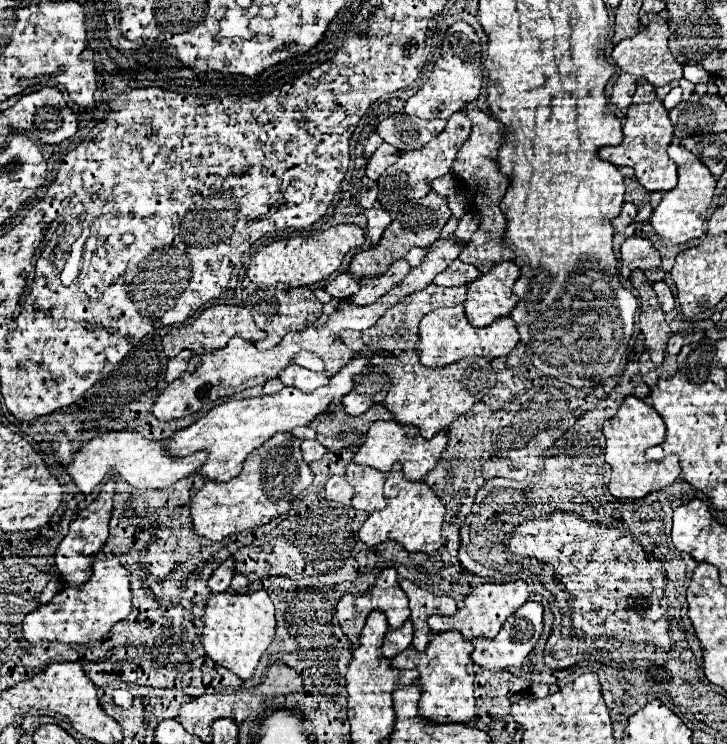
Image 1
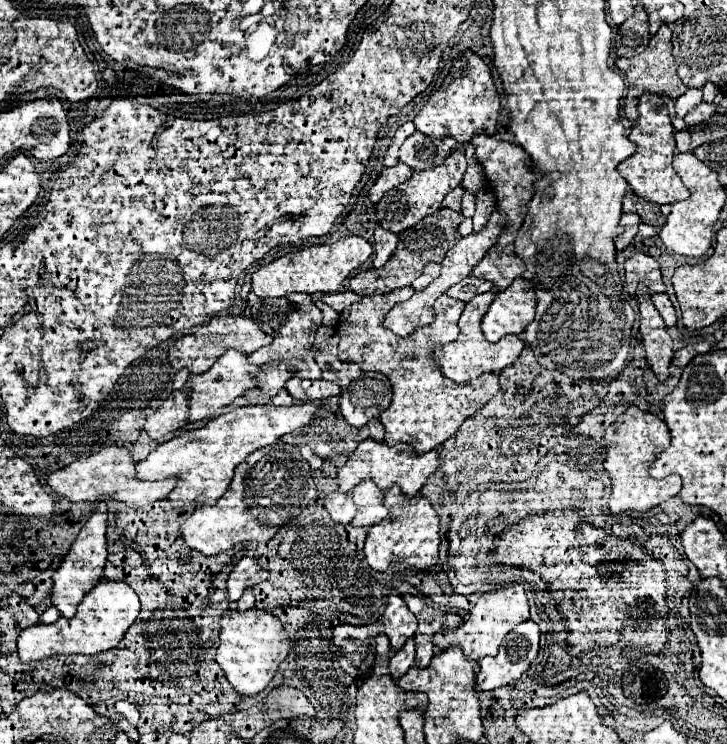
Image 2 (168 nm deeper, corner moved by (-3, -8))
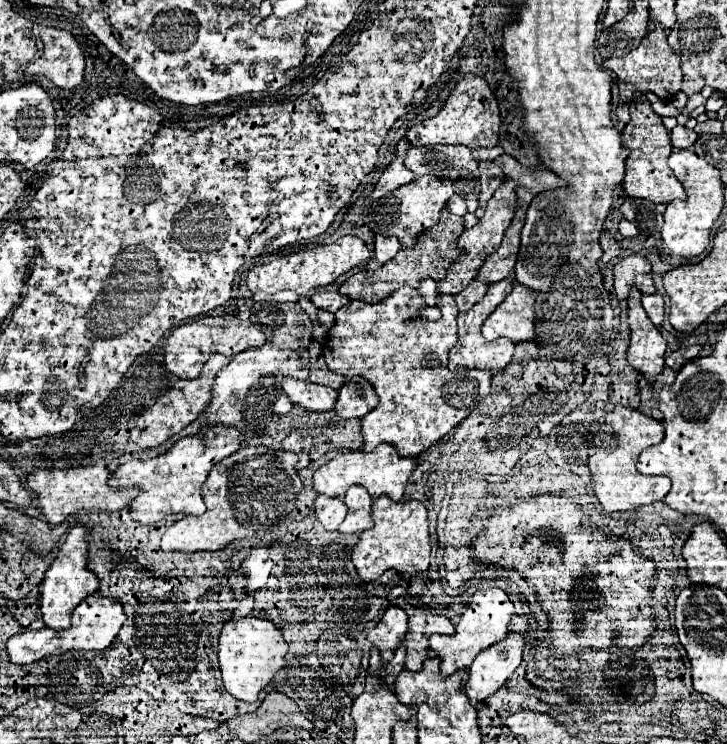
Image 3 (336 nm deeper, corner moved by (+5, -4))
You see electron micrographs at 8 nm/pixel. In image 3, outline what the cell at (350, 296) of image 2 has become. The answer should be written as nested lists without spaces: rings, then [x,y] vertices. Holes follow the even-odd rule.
[[[316,290],[310,296],[310,300],[316,308],[324,308],[328,312],[336,312],[338,308],[342,308],[348,302],[348,298],[342,296],[338,290]]]

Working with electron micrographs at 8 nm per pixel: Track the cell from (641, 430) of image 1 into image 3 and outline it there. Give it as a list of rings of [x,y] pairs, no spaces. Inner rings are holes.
[[[616,406],[610,414],[590,426],[588,432],[588,468],[594,480],[594,492],[606,512],[634,510],[644,504],[662,500],[670,492],[666,476],[642,476],[636,470],[638,456],[644,448],[662,442],[664,426],[660,420],[642,414],[640,410]]]

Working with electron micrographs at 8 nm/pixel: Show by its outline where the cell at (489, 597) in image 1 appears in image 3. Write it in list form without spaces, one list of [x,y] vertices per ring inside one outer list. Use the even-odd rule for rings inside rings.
[[[488,588],[488,590],[476,592],[472,596],[472,602],[466,606],[466,612],[462,614],[460,622],[456,624],[456,634],[452,634],[452,636],[440,636],[440,634],[430,636],[430,648],[436,652],[436,656],[442,658],[440,672],[444,676],[450,676],[460,668],[468,668],[472,664],[472,660],[482,650],[490,648],[492,644],[496,644],[498,640],[502,640],[508,634],[508,624],[512,620],[512,614],[514,614],[514,604],[504,590]]]

